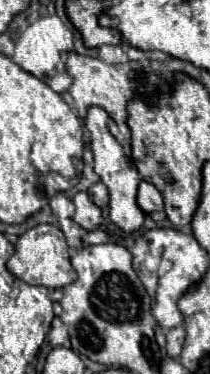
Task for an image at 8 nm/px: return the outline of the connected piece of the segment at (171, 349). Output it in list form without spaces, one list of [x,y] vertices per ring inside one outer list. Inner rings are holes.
[[[176,326],[172,330],[166,332],[166,348],[168,348],[168,354],[172,358],[180,358],[180,352],[182,352],[182,346],[184,346],[184,340],[186,340],[186,330],[184,326]]]

